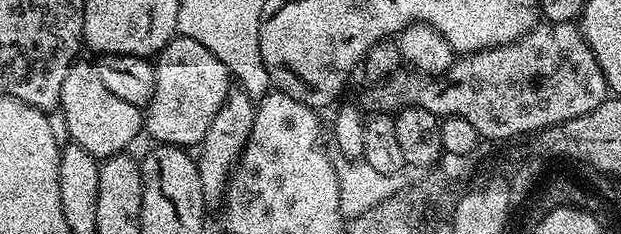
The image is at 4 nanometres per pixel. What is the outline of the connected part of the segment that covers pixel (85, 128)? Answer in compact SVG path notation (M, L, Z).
M84 58L77 59L70 70L66 70L58 108L64 111L61 113L66 122L68 140L82 146L82 150L88 151L97 162L127 153L136 135L144 128L141 109L130 106L130 102L113 94L102 82L95 63L87 64Z

